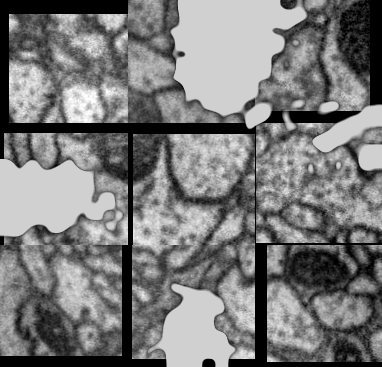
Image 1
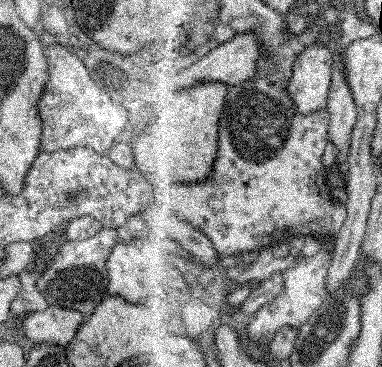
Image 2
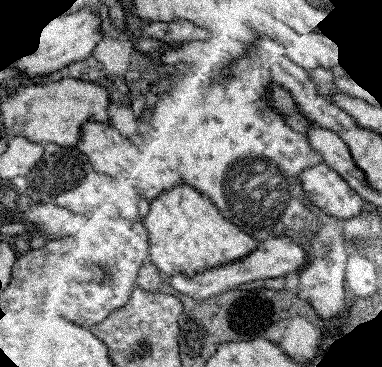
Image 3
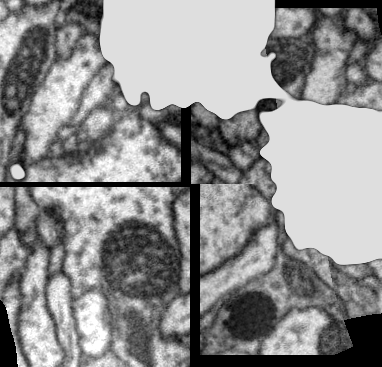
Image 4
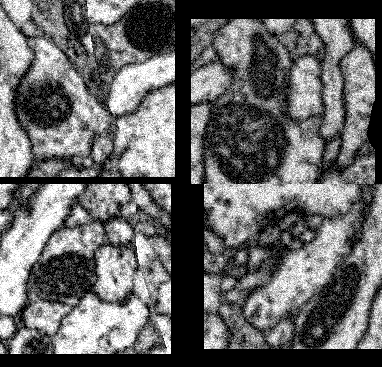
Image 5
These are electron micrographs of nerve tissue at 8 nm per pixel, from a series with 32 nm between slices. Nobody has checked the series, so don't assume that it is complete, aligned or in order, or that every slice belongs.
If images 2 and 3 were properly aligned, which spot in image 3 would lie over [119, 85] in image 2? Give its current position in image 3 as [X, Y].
[194, 328]

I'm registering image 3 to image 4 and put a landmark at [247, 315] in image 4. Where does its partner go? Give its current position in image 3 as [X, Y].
[251, 311]

